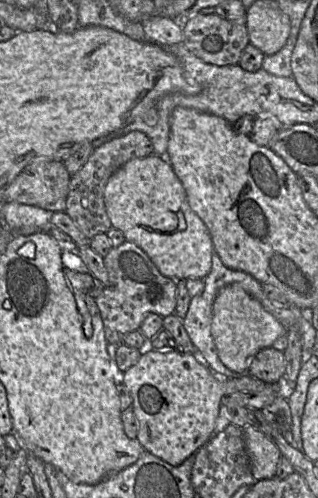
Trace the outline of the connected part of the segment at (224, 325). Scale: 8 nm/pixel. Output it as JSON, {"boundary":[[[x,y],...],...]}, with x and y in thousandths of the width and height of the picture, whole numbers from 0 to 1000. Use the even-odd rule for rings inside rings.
{"boundary":[[[723,570],[676,596],[664,667],[695,727],[739,749],[770,749],[818,703],[893,683],[903,661],[758,574]]]}

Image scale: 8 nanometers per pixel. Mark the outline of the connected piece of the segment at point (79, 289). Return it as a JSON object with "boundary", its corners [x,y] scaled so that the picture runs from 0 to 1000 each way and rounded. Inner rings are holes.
{"boundary":[[[198,526],[195,536],[204,556],[220,570],[223,584],[236,594],[245,624],[261,637],[261,669],[274,679],[283,679],[292,671],[292,659],[286,633],[274,620],[264,596],[286,582],[286,594],[302,602],[308,592],[324,584],[327,572],[321,572],[296,550],[220,542],[198,532]]]}

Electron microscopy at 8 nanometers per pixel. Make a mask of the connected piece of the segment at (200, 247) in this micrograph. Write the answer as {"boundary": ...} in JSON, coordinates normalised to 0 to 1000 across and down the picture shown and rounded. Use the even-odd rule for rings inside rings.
{"boundary":[[[478,309],[396,325],[346,353],[327,382],[327,408],[352,456],[387,468],[393,484],[434,492],[513,554],[566,564],[642,560],[657,550],[670,508],[657,460],[604,422],[585,384],[522,315]]]}

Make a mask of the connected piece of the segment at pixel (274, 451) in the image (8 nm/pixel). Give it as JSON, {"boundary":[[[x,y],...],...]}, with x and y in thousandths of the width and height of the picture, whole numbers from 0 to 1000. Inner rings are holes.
{"boundary":[[[770,855],[761,861],[799,960],[814,966],[865,958],[887,916],[877,900],[799,855]]]}

